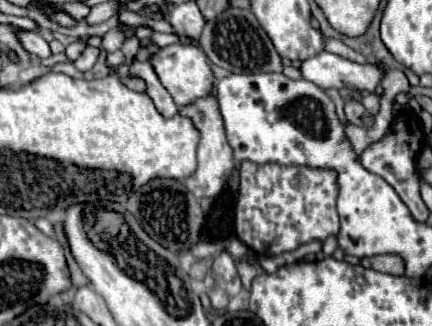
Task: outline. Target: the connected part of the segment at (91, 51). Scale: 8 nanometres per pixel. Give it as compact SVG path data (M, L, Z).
M85 47L85 51L81 53L81 57L75 61L75 67L79 71L89 71L95 65L97 57L99 57L99 49L97 47Z

